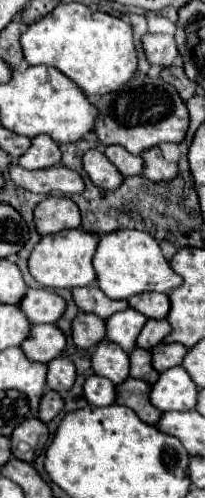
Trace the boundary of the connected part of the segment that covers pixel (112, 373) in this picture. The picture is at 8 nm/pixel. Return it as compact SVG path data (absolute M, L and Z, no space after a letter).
M103 339L95 347L95 353L91 357L91 367L95 375L107 377L115 385L119 385L129 375L129 355L125 355L125 351L117 343Z

